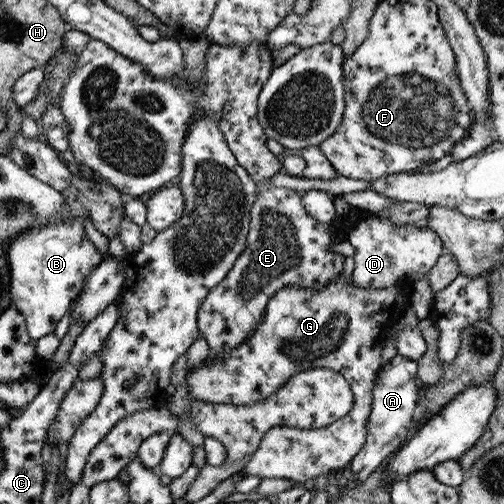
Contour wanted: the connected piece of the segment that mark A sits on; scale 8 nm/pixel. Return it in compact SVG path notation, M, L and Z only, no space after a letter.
M395 354L389 360L389 364L378 369L376 382L371 390L369 418L365 422L365 444L361 444L357 455L344 470L348 484L354 485L365 481L365 478L374 472L384 458L409 434L409 427L417 412L422 392L422 386L418 384L415 376L417 365L418 361Z

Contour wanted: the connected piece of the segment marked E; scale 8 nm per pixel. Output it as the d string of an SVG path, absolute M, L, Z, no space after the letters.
M273 187L258 190L255 200L251 205L249 212L248 233L246 234L244 250L240 256L237 256L233 266L227 271L225 278L217 284L216 287L209 289L209 293L205 295L205 299L201 301L201 305L197 309L197 328L199 328L198 338L203 338L207 348L209 348L207 360L209 358L217 358L233 348L237 348L249 332L253 332L257 328L261 316L265 310L267 300L273 296L273 292L277 292L279 288L285 286L301 286L301 288L321 288L325 286L329 280L337 278L337 274L342 272L344 256L334 252L331 244L334 241L346 240L347 234L351 228L354 228L364 217L379 218L379 220L389 220L393 224L413 224L417 228L427 226L427 214L429 209L419 202L402 202L391 203L385 209L381 209L379 213L373 213L373 216L364 216L362 213L356 214L351 212L340 223L337 220L329 223L320 223L311 218L301 205L300 192L287 189L285 187Z

